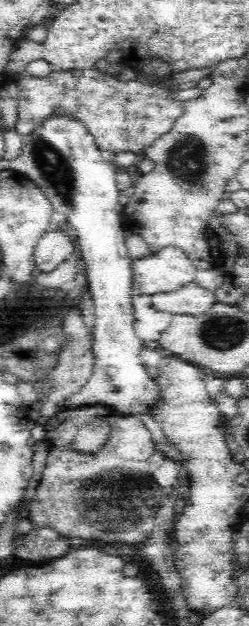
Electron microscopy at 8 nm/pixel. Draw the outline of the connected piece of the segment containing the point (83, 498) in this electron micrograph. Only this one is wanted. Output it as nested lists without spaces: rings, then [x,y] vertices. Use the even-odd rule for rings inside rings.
[[[105,403],[63,407],[45,421],[47,437],[55,443],[41,473],[37,493],[27,505],[33,529],[51,527],[67,539],[147,543],[155,531],[155,519],[165,499],[163,489],[149,471],[149,459],[157,451],[149,429],[135,415],[125,415]],[[105,421],[111,427],[109,441],[97,453],[71,451],[71,439],[89,423]]]

